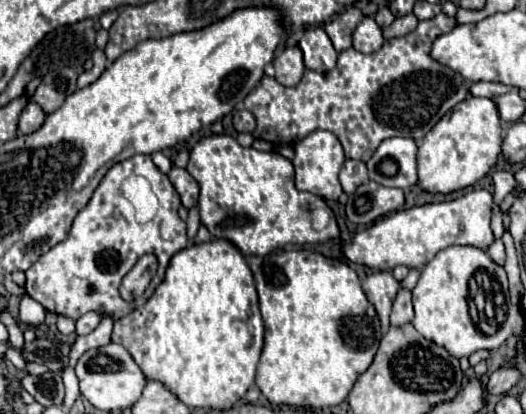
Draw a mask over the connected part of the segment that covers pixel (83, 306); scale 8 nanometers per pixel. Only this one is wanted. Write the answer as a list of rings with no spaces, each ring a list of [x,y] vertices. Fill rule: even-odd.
[[[138,154],[114,164],[94,190],[86,208],[80,210],[74,218],[66,240],[58,242],[26,270],[26,294],[40,302],[48,312],[68,316],[72,320],[78,320],[86,312],[98,312],[102,318],[112,316],[114,320],[130,314],[136,308],[136,302],[124,302],[120,298],[118,286],[138,262],[138,258],[144,254],[154,254],[158,258],[156,276],[144,292],[144,298],[150,298],[154,288],[162,282],[170,256],[188,246],[186,222],[178,216],[178,208],[180,204],[176,188],[170,184],[168,176],[160,172],[150,156]],[[132,176],[144,176],[160,200],[156,216],[146,224],[136,222],[134,206],[126,204],[120,190],[124,180]],[[88,286],[94,288],[92,294],[88,294]]]

